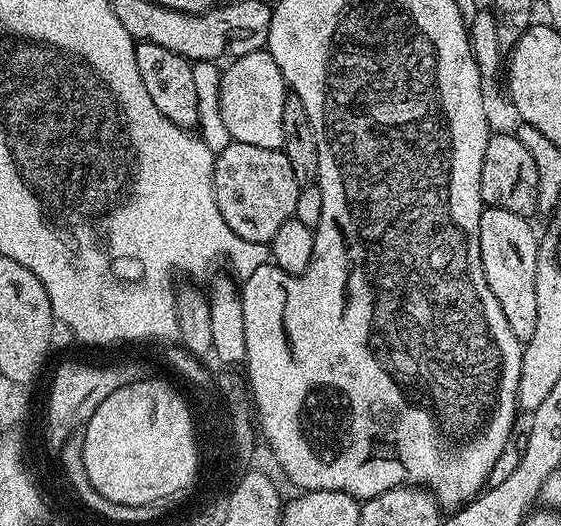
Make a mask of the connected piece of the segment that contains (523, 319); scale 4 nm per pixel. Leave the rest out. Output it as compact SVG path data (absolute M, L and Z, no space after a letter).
M484 207L479 227L481 242L481 266L485 270L485 282L493 290L493 298L509 322L509 330L521 342L533 338L537 326L537 250L540 237L531 229L532 221L509 210Z

